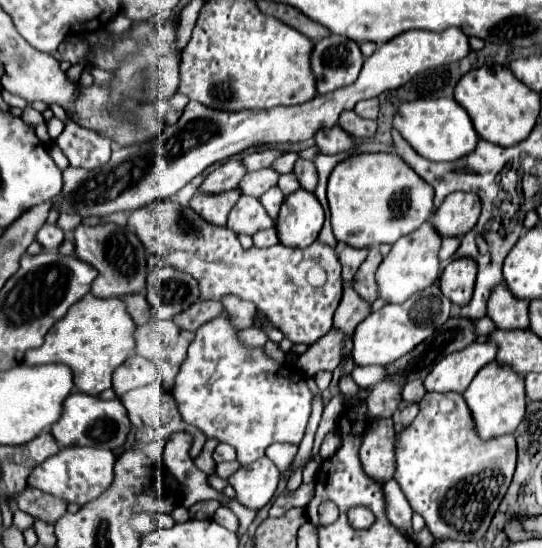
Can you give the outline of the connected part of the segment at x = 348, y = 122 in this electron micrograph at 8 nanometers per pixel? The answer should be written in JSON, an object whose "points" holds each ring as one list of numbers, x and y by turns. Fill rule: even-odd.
{"points":[[345,110,341,114,341,120,339,120,339,126,349,132,351,136,357,136,357,138,369,138,375,134,377,130,377,124,375,120,365,120,361,116,357,116,353,110]]}

